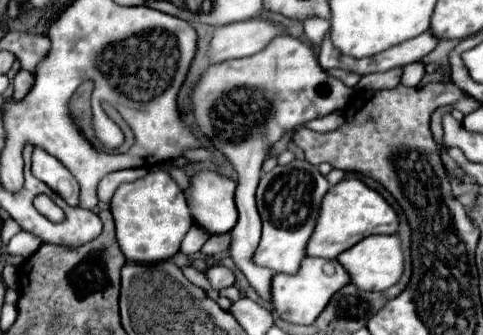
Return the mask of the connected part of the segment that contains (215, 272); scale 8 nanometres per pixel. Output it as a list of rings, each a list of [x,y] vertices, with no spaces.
[[[214,265],[214,267],[210,267],[210,269],[206,271],[206,275],[208,275],[212,287],[216,287],[216,289],[230,287],[230,285],[234,285],[234,281],[236,281],[234,271],[228,269],[228,267],[222,267],[222,265]]]

